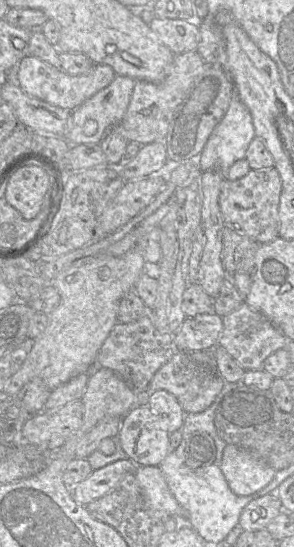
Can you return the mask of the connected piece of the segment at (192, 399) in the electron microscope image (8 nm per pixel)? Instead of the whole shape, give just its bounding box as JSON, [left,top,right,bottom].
[147,351,225,413]

